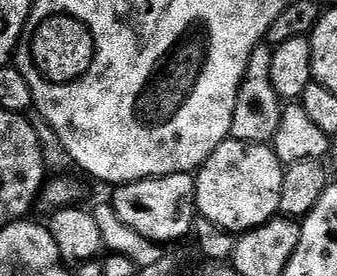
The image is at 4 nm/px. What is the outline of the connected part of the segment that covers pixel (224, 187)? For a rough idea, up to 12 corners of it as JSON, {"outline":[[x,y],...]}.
{"outline":[[228,138],[196,175],[196,211],[241,233],[279,214],[273,146]]}

